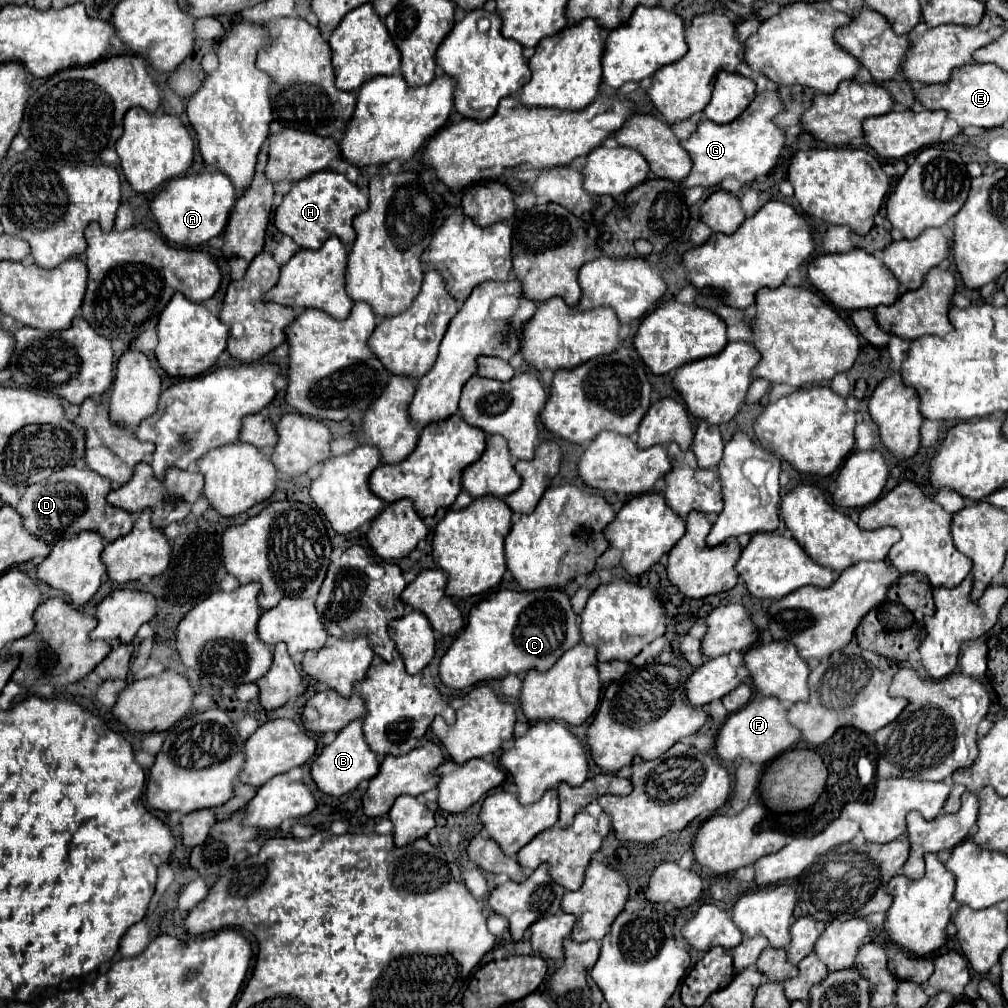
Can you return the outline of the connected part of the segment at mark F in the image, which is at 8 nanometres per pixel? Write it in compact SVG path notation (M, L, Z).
M753 698L747 706L733 712L727 718L727 722L721 726L715 738L717 756L727 762L733 762L735 758L749 760L751 764L769 762L779 752L787 750L791 744L795 744L801 738L801 732L789 726L789 720L785 718L785 714L787 714L787 708L783 702L777 702L777 698Z

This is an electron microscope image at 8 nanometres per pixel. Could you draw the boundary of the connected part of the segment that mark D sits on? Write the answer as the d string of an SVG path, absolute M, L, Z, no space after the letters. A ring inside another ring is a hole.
M67 466L63 470L53 472L45 482L31 484L25 494L19 498L15 510L23 518L23 526L43 542L49 542L49 546L57 544L59 540L67 540L77 536L79 532L97 532L107 542L113 542L133 528L133 514L119 510L105 502L109 494L109 480L101 478L97 472L85 468L77 470L73 466Z

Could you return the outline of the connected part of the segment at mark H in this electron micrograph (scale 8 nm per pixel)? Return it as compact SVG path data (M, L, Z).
M317 172L309 178L295 182L291 192L283 198L283 204L275 212L275 226L279 232L291 236L301 248L321 248L323 242L331 236L337 236L343 244L355 242L353 218L367 210L367 196L361 194L343 174L335 172Z

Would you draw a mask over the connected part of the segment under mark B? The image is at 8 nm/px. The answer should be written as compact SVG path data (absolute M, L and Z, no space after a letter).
M353 720L315 758L315 762L311 764L311 778L315 780L315 784L321 792L331 794L331 796L343 796L343 794L355 790L361 780L371 780L377 774L377 770L379 770L379 762L363 738L361 722Z

